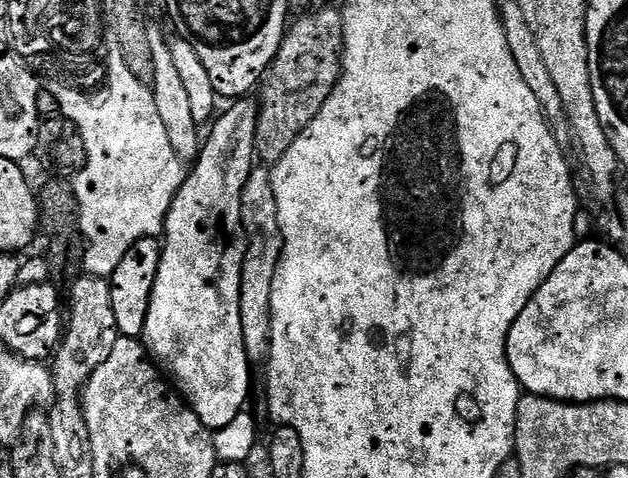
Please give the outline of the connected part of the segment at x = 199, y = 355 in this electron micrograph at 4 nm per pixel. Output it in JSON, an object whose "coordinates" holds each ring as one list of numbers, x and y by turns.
{"coordinates":[[238,98,231,104,234,105,209,125,210,133,205,133,198,159,191,167,194,169,185,173,180,190,166,211,162,261,140,337,147,353,165,369,176,388,178,383,181,399,211,430,228,426,228,422,247,407,252,368,252,361,244,350,244,330,240,326,240,270,246,253,246,236,240,222,240,194,244,194,244,182,248,182,250,171,256,167,254,135,258,106,250,98]]}

